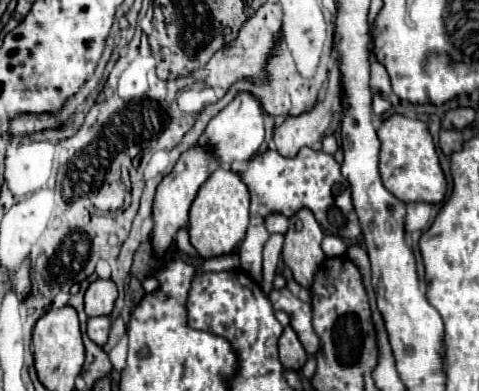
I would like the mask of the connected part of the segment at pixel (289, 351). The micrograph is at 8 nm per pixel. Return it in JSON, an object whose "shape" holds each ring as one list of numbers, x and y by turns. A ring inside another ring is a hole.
{"shape":[[285,327,283,335,279,337,279,361,285,369,293,371,299,371,307,361,307,353,291,327]]}

